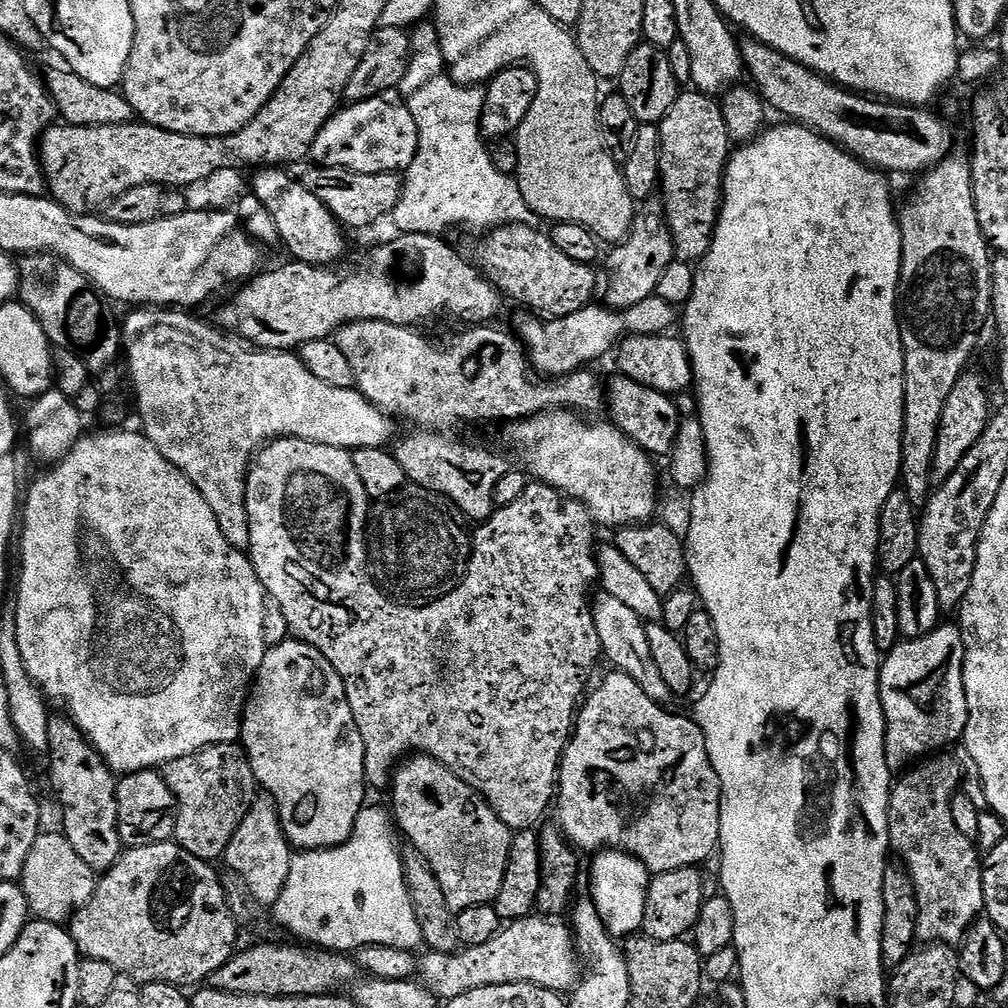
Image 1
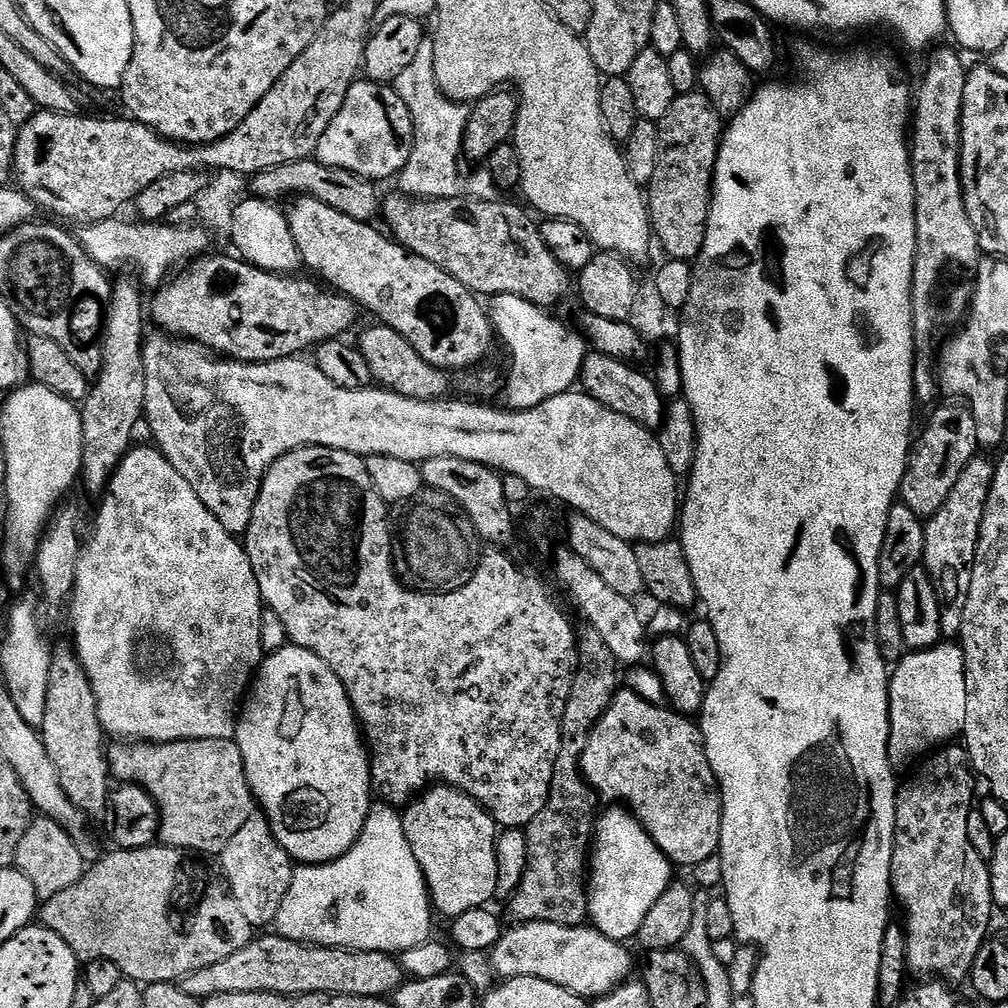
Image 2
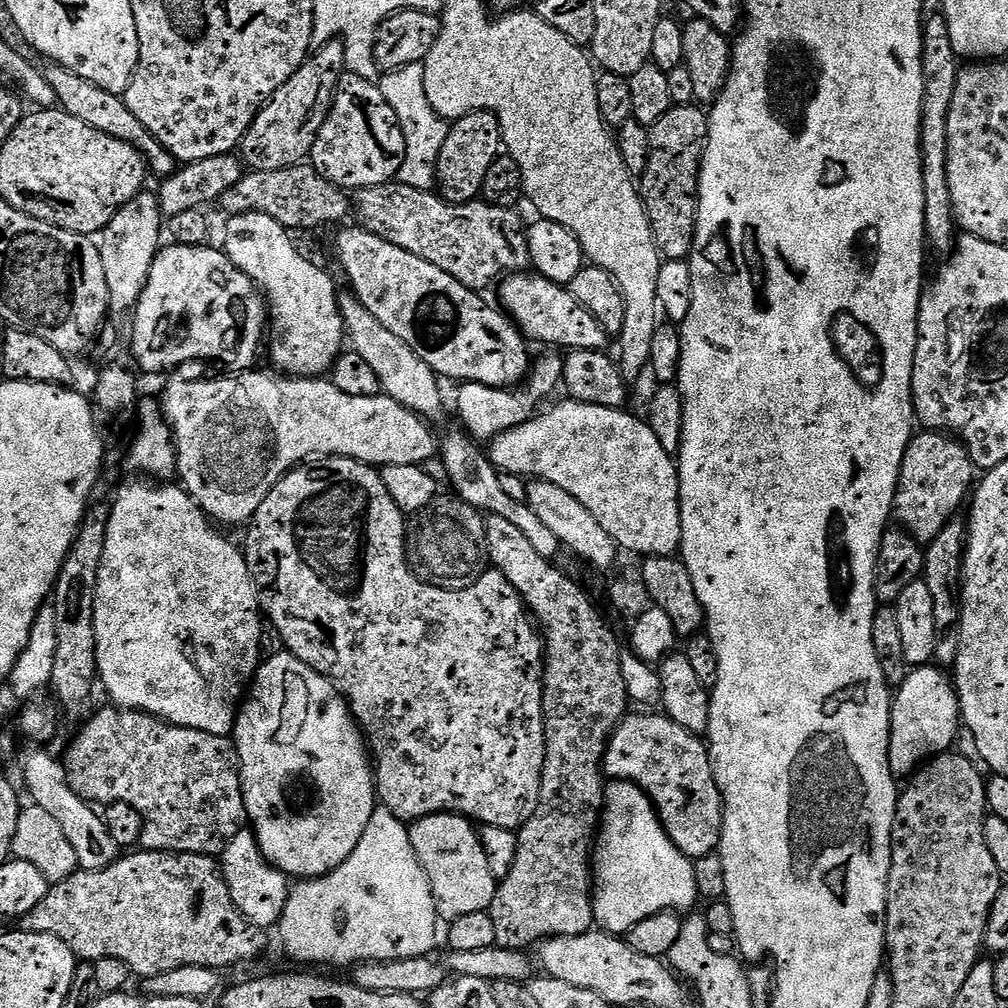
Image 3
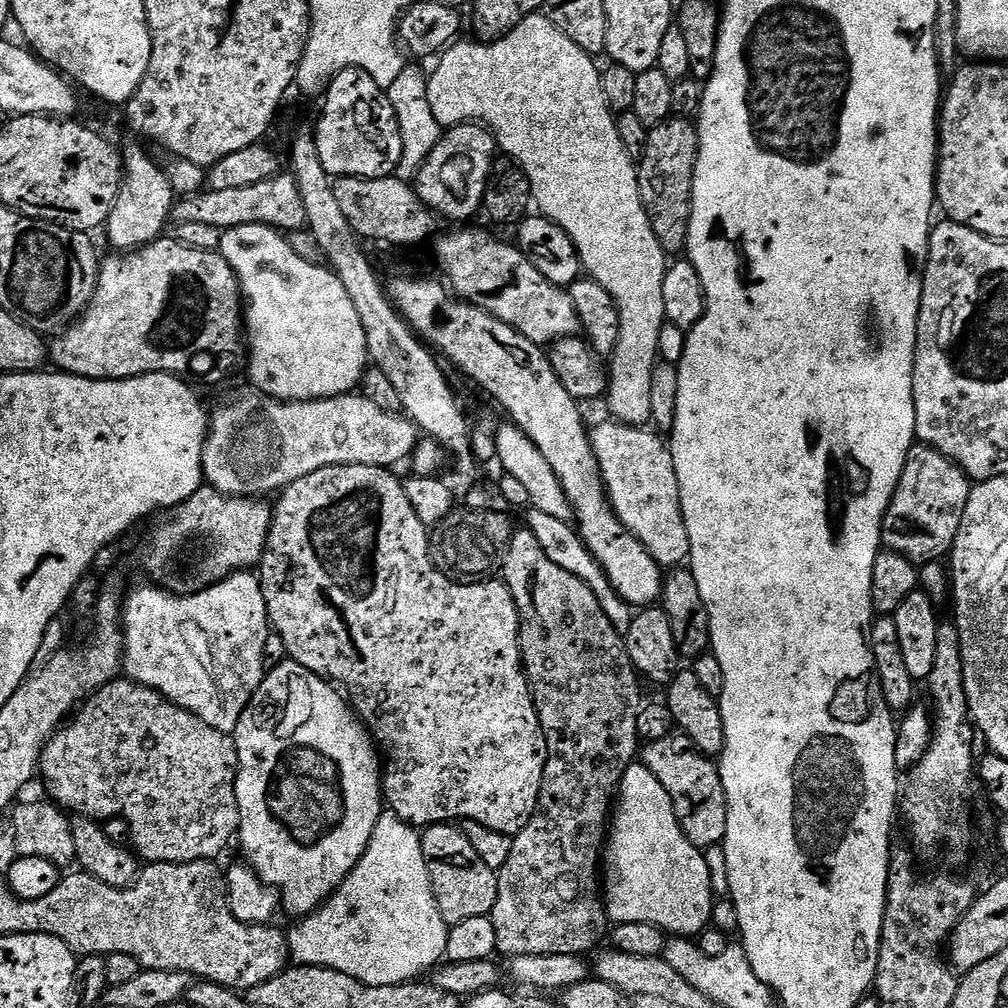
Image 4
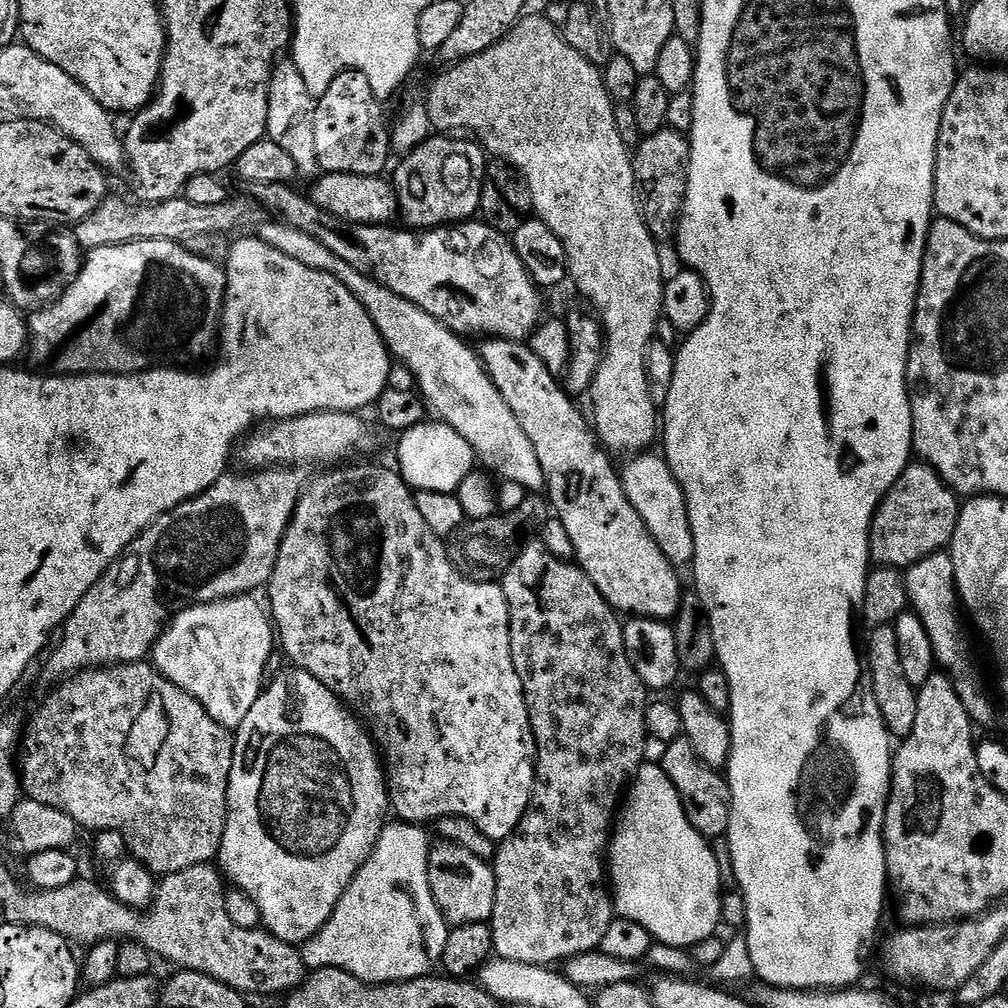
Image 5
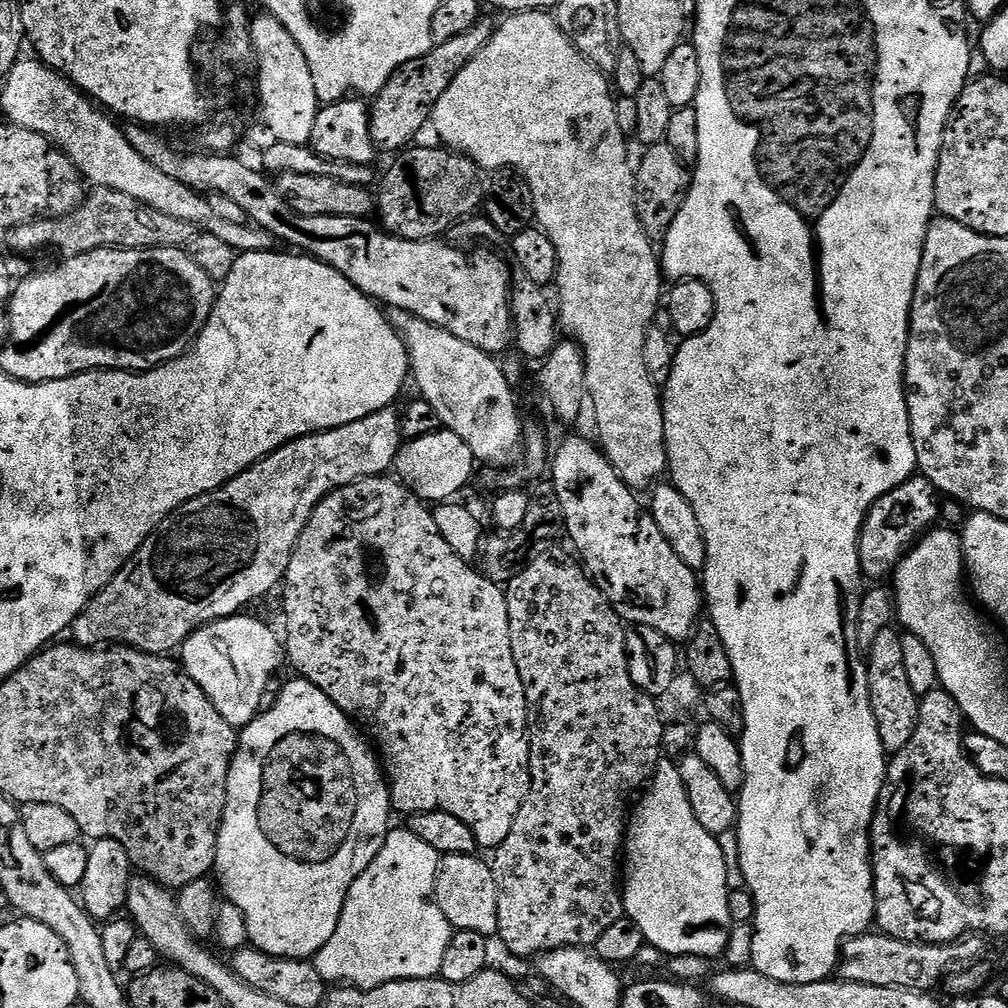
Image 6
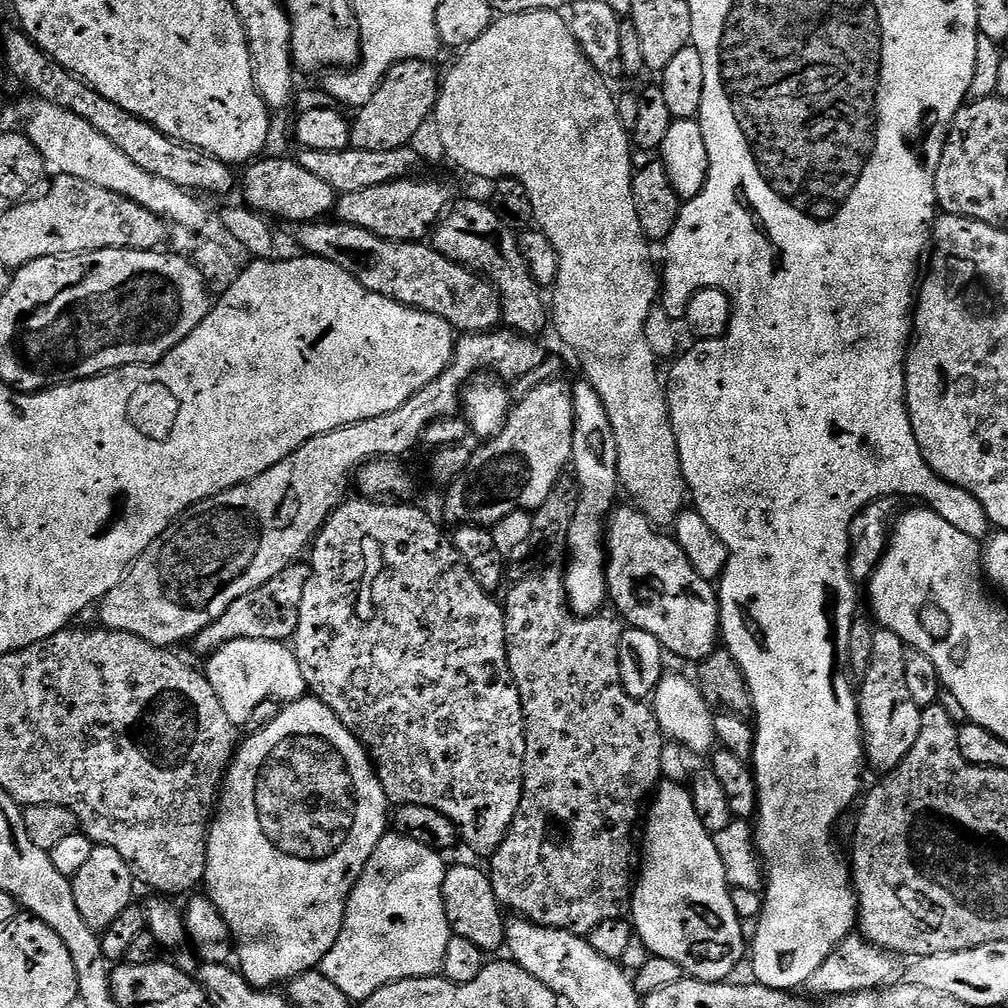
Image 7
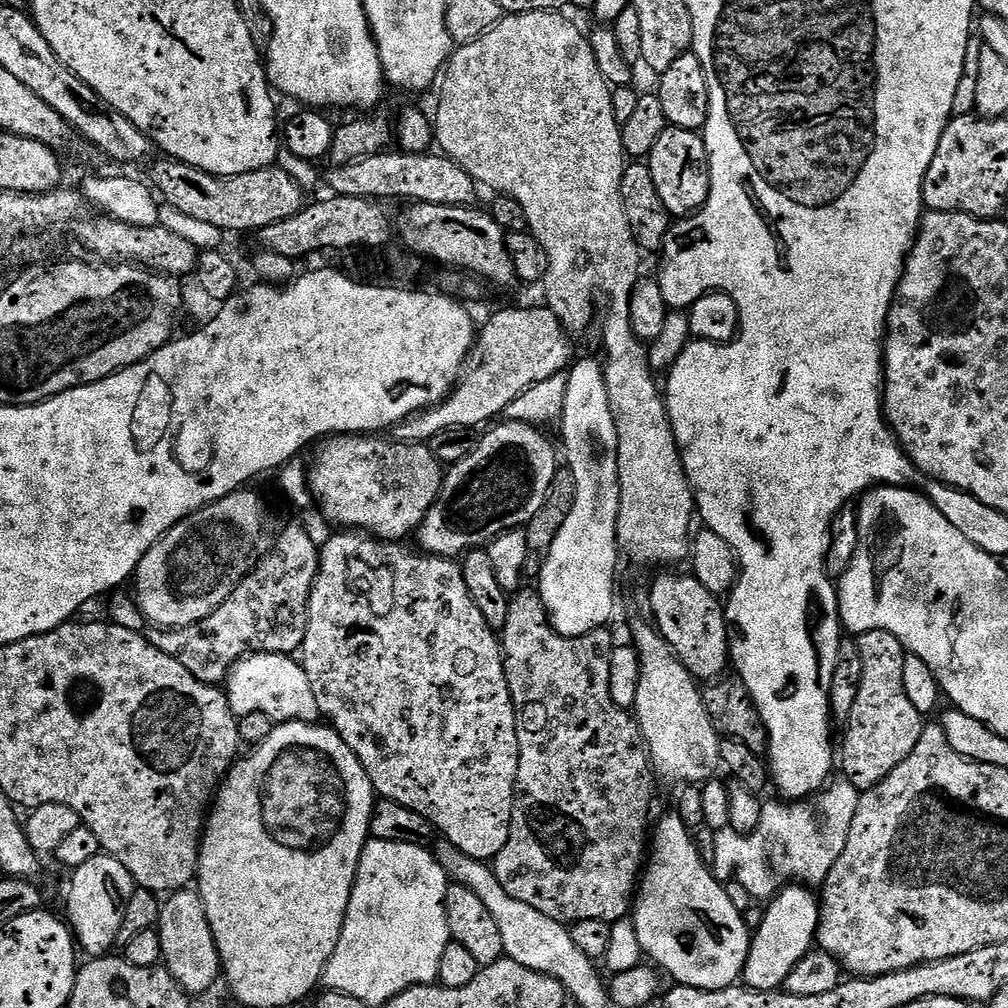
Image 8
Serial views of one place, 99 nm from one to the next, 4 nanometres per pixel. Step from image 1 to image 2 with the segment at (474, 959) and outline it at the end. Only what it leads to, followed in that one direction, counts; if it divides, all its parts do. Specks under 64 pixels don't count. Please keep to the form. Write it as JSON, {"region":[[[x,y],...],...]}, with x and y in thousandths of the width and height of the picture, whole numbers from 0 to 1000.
{"region":[[[526,913],[513,916],[508,920],[512,921],[506,922],[505,925],[503,922],[497,928],[496,934],[486,941],[488,960],[500,972],[522,970],[523,968],[542,970],[542,974],[562,978],[562,982],[565,982],[569,986],[590,990],[607,984],[628,967],[627,948],[619,941],[622,939],[614,933],[601,931],[601,927],[594,925],[590,919],[558,919],[550,915]]]}

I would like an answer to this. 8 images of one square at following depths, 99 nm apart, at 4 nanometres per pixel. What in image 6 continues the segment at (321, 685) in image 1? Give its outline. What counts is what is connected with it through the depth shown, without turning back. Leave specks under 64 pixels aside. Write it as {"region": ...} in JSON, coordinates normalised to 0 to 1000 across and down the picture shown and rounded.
{"region":[[[301,673],[293,674],[279,682],[272,700],[261,703],[237,727],[222,785],[222,810],[216,823],[212,870],[214,869],[216,881],[218,876],[218,881],[222,884],[221,892],[234,899],[242,908],[246,937],[249,939],[276,950],[309,953],[317,945],[319,938],[323,938],[323,935],[331,931],[331,923],[335,923],[335,911],[339,911],[339,899],[343,895],[347,879],[351,879],[353,871],[361,866],[367,855],[371,855],[375,843],[379,843],[381,832],[387,824],[385,813],[391,810],[391,803],[378,755],[367,741],[366,735],[354,725],[345,709],[323,688],[315,685],[315,681]]]}

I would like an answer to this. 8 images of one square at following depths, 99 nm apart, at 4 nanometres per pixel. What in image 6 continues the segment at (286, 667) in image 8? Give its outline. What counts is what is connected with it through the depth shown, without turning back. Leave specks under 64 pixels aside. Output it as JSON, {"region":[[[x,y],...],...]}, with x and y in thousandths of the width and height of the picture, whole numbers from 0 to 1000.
{"region":[[[247,609],[226,611],[223,615],[213,615],[187,630],[187,634],[177,644],[177,655],[181,666],[189,673],[194,680],[212,696],[216,708],[224,712],[230,721],[241,724],[256,708],[256,695],[260,685],[264,685],[264,677],[268,677],[275,670],[280,655],[280,635],[273,631],[258,615],[253,615]]]}

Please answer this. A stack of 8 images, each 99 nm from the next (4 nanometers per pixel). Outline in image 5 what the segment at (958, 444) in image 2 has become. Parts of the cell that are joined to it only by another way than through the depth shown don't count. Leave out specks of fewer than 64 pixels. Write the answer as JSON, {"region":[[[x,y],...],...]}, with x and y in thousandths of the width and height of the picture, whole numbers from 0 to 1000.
{"region":[[[916,458],[902,459],[889,480],[877,491],[865,512],[861,547],[866,561],[900,565],[911,557],[943,541],[954,500],[933,471]]]}

